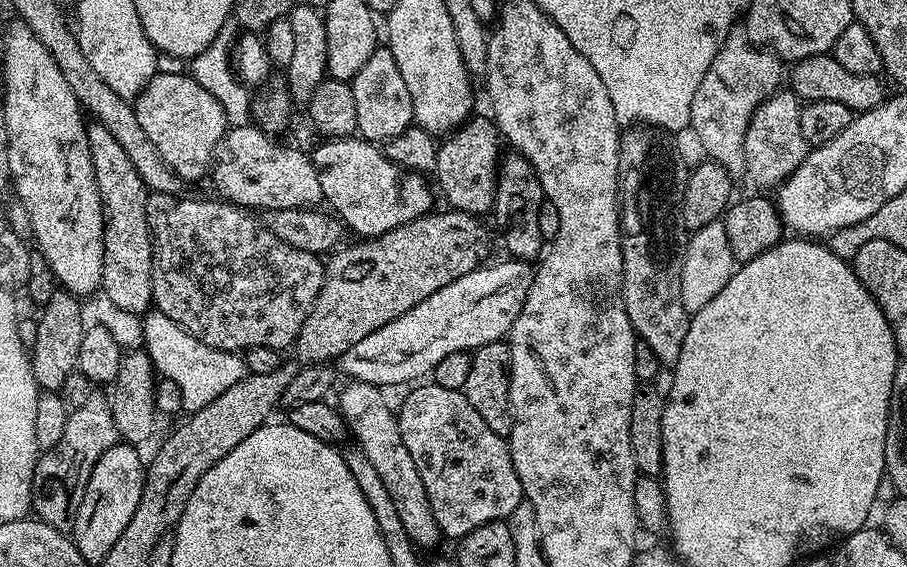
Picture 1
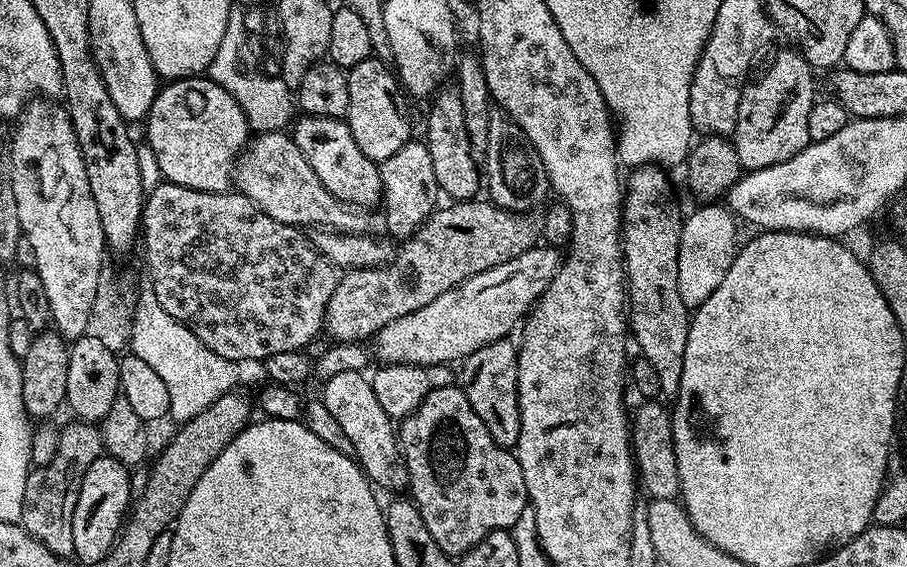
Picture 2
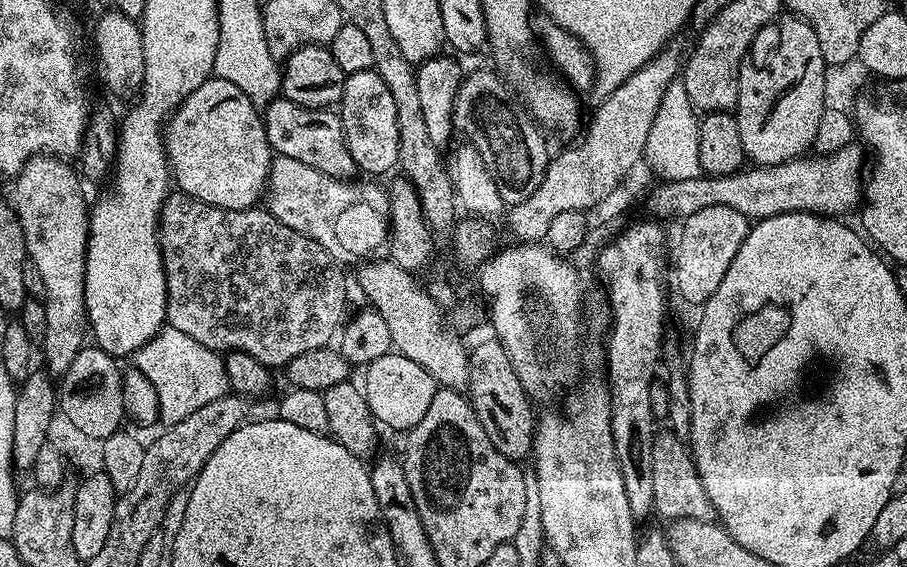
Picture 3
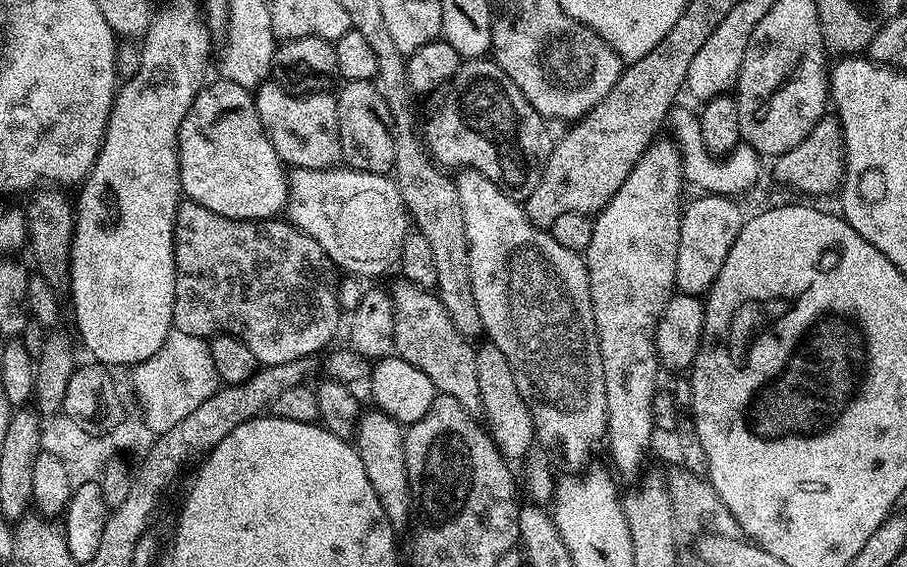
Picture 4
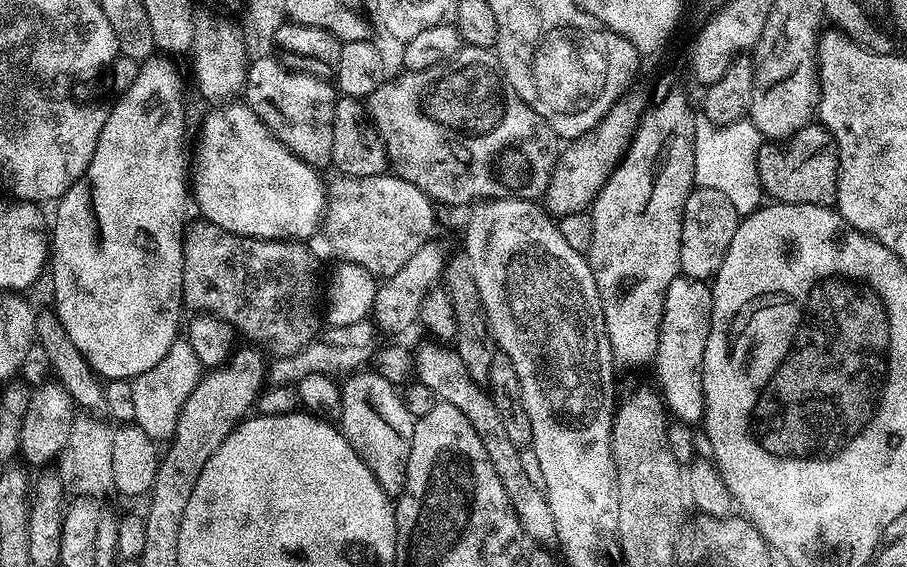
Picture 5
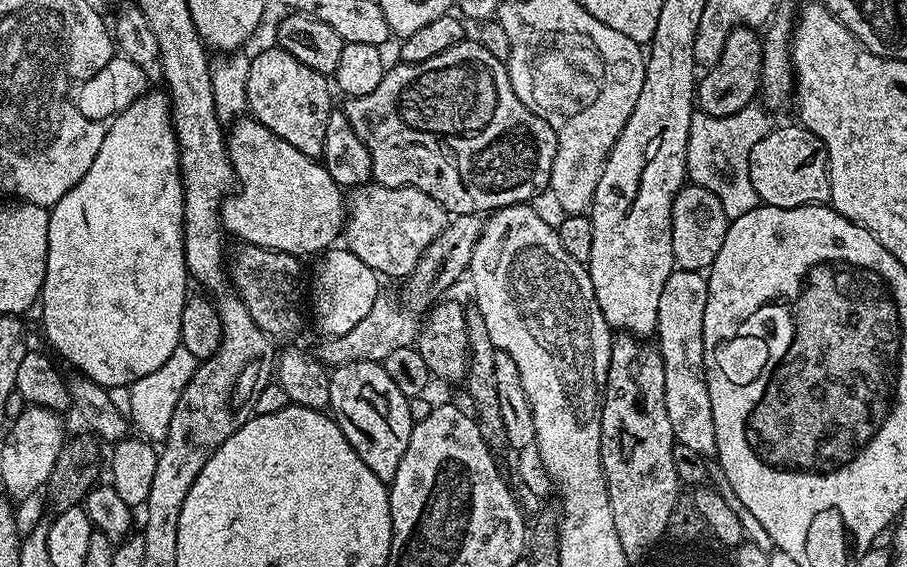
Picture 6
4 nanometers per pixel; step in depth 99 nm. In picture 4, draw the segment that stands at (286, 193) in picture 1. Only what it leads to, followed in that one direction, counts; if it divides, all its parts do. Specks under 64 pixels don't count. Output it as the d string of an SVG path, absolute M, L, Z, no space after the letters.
M296 166L288 177L287 219L296 228L301 228L306 235L314 238L318 246L328 255L337 269L345 268L345 273L361 278L380 276L397 267L402 254L404 239L410 234L408 208L402 202L395 179L391 175L359 172L347 166L335 168L306 168Z

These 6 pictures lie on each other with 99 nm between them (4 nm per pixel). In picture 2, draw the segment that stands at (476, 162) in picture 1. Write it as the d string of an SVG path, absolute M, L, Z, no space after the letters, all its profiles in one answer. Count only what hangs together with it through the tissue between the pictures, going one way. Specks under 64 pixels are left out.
M456 86L451 87L445 87L431 101L433 104L428 108L426 143L430 150L430 158L434 162L434 178L438 178L440 191L445 197L449 196L449 201L455 202L473 199L479 193L476 192L479 188L481 191L482 168L481 165L480 168L476 165L477 153L466 134L466 114L462 110L460 89Z

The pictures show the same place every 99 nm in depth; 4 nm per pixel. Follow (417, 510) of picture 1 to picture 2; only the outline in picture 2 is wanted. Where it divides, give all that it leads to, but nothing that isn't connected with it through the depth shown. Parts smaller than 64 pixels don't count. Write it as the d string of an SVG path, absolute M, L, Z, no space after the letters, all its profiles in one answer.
M346 370L346 374L334 374L334 378L323 381L322 387L326 410L334 414L346 438L350 438L354 445L354 459L364 475L377 489L389 488L392 494L403 493L400 491L408 488L408 467L404 465L404 454L400 451L398 428L378 402L371 379L364 372Z

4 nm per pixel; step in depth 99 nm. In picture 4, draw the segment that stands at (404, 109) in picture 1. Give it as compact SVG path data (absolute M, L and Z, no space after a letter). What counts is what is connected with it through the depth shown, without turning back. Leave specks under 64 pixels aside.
M350 80L338 92L338 138L340 158L347 167L379 176L394 169L394 136L389 124L388 107L370 80Z

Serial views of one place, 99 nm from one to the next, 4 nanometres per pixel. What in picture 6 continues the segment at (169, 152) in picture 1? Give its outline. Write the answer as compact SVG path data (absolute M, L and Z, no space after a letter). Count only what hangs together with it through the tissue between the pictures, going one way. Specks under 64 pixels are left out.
M254 118L235 121L227 129L226 143L238 191L229 195L220 206L220 223L225 233L232 235L233 232L244 244L285 252L297 258L315 257L341 239L346 219L346 196L340 185L334 182L334 178L330 178L319 159L302 154L302 150L294 150L290 142L282 142L278 134L274 134Z

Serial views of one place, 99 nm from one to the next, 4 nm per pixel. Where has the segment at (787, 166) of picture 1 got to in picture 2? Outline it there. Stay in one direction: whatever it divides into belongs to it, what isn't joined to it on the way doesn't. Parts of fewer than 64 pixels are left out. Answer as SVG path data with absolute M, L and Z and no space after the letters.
M792 50L778 53L773 58L772 65L757 80L755 77L744 85L744 93L738 102L738 122L730 137L741 169L753 172L766 166L774 166L778 162L786 162L807 146L810 142L810 110L818 99L816 76L817 73L809 66L808 59L798 50Z

